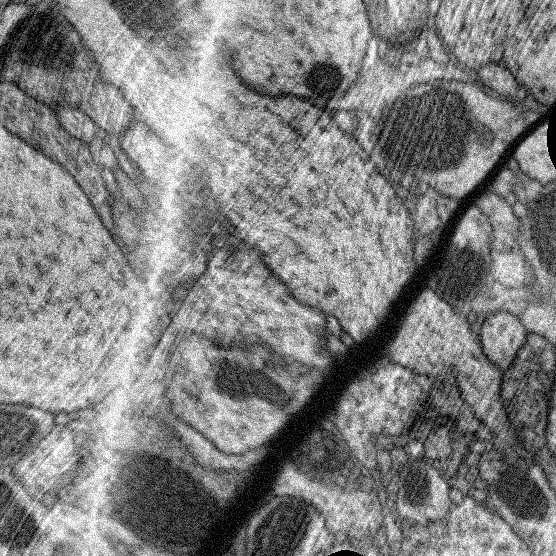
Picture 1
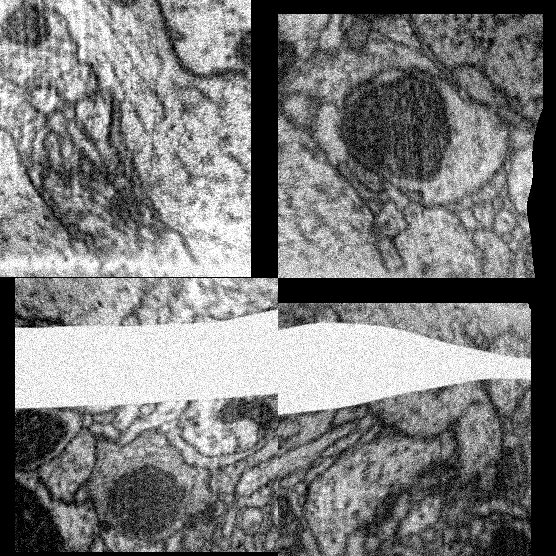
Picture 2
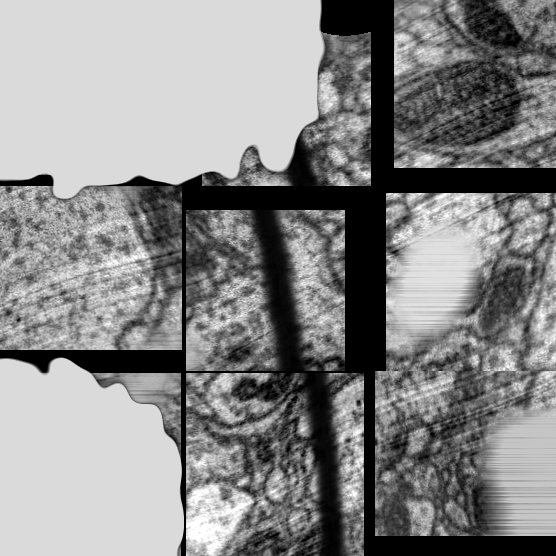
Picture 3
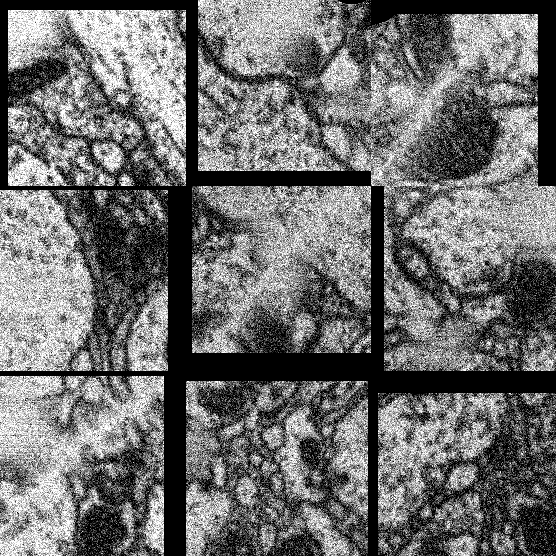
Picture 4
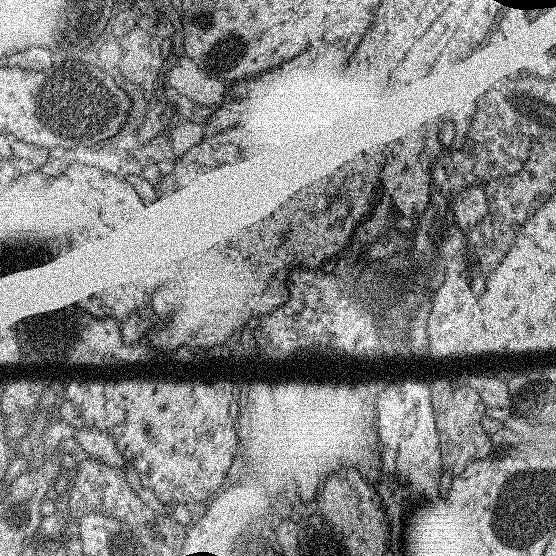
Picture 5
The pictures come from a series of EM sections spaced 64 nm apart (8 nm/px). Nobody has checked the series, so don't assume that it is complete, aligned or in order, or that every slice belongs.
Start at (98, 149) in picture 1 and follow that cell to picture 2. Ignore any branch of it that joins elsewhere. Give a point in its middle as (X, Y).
(56, 120)

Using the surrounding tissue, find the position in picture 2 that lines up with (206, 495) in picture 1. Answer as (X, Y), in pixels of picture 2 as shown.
(179, 484)

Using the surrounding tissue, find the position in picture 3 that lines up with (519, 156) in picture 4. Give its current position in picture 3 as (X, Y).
(552, 119)

